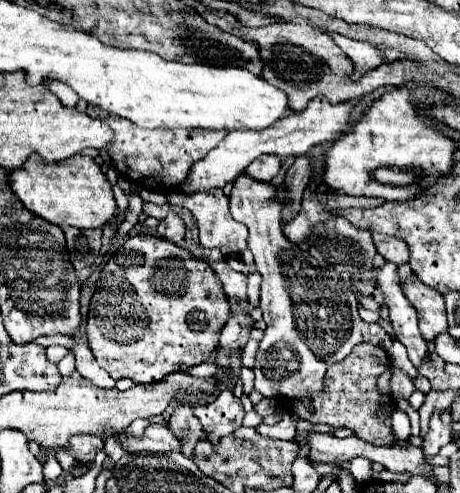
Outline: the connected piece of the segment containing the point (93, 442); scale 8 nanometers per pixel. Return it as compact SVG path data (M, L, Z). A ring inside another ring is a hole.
M73 436L69 448L65 448L77 462L87 464L95 460L95 454L103 448L103 440L97 436Z

